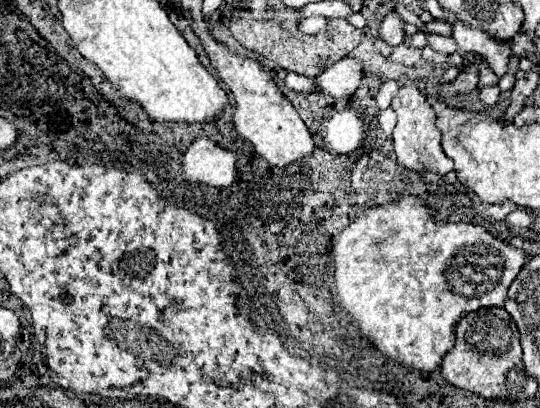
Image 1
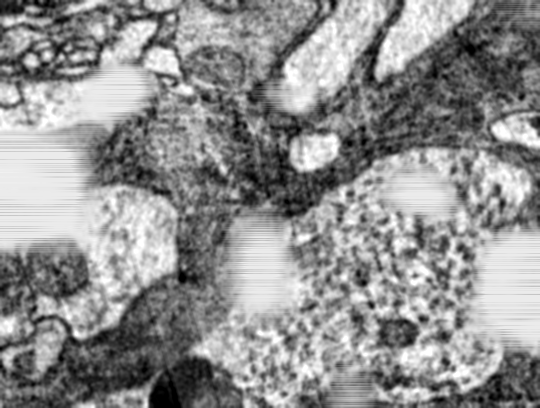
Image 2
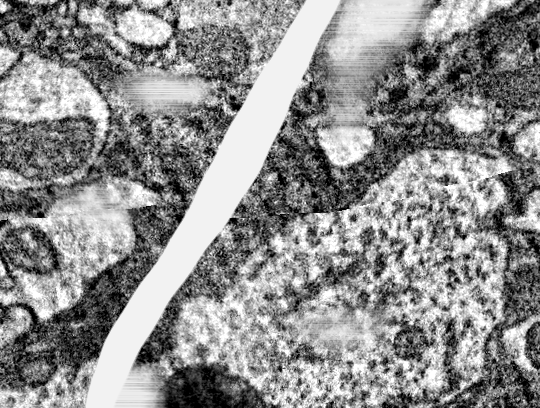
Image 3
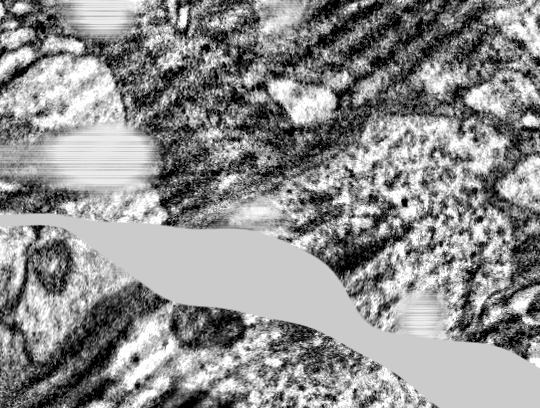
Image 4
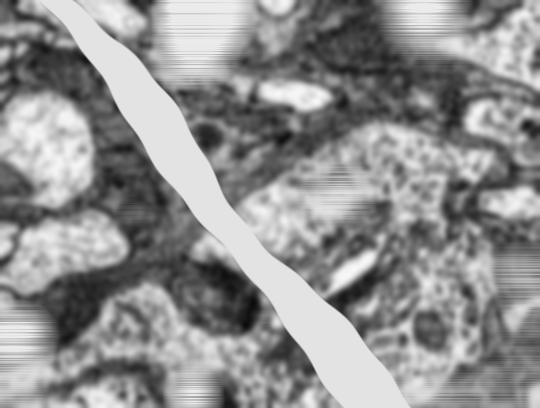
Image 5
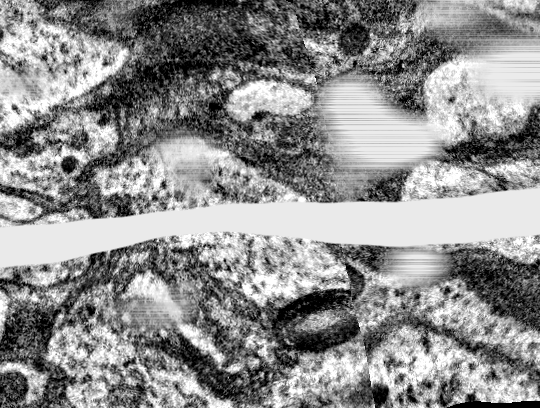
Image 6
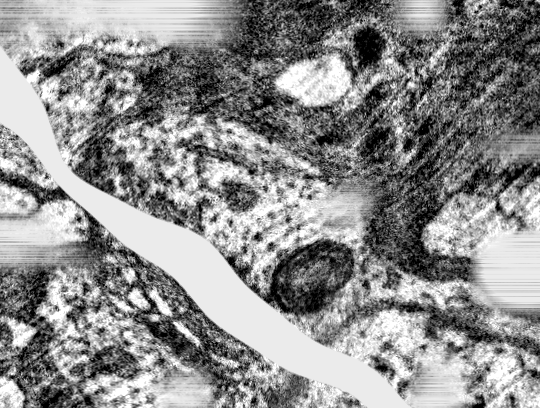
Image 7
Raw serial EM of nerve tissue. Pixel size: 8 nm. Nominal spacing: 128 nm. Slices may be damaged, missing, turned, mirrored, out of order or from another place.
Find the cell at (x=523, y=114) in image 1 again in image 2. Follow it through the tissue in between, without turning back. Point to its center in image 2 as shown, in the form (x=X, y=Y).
(x=5, y=95)

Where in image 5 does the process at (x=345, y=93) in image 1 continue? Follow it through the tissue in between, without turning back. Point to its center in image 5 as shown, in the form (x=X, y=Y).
(x=112, y=13)

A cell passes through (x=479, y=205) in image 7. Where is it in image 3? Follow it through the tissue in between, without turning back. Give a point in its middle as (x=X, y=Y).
(x=53, y=253)

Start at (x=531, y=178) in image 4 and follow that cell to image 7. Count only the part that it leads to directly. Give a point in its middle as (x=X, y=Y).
(x=54, y=225)

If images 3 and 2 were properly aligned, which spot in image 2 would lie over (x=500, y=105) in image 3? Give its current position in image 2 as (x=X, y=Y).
(x=461, y=99)

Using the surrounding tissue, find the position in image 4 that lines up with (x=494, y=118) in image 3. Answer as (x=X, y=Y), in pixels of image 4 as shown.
(x=461, y=78)

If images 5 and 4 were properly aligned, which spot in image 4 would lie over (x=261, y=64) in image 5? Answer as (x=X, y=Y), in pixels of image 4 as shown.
(x=252, y=39)

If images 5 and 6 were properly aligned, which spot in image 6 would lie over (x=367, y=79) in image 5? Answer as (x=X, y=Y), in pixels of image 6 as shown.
(x=179, y=90)

